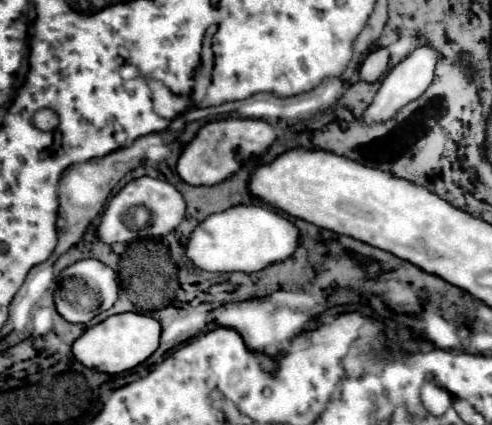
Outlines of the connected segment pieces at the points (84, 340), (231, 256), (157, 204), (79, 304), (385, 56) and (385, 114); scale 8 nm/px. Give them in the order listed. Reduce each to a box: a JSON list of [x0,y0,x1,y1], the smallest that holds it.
[[72,312,160,374],[188,204,298,272],[98,176,186,244],[54,260,118,322],[360,48,390,82],[362,46,436,124]]

